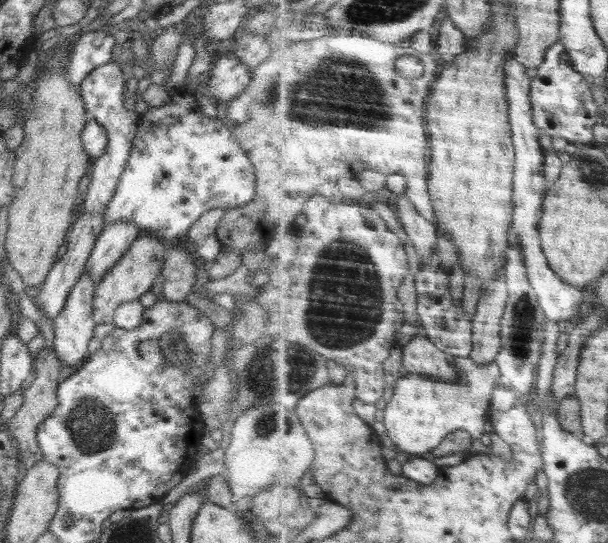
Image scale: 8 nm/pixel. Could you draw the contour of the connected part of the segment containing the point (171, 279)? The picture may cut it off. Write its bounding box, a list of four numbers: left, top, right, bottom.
[162,246,198,303]

